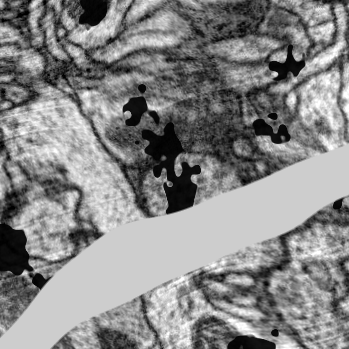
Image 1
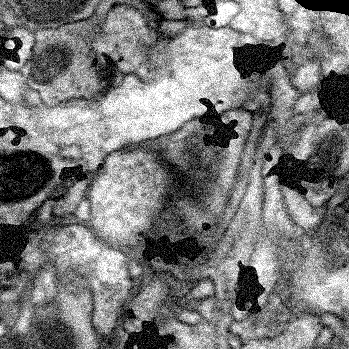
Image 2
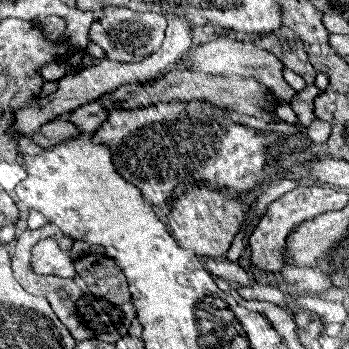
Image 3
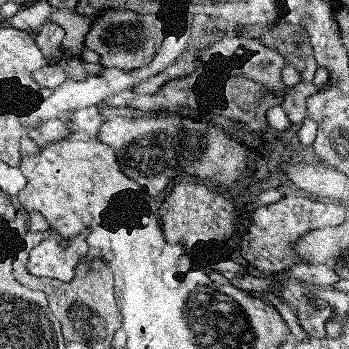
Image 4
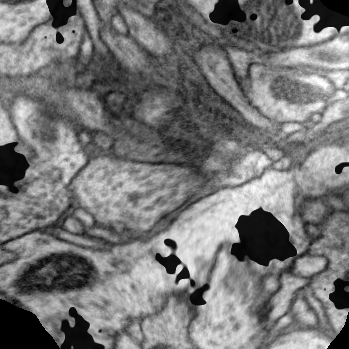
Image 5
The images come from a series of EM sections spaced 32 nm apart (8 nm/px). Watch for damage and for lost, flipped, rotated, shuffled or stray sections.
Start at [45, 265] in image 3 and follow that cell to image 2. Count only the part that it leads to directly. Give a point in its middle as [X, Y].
[123, 42]

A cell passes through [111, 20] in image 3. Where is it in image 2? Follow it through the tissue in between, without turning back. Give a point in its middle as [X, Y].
[314, 162]

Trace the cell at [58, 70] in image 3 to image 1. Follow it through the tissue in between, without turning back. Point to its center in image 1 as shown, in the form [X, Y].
[46, 133]

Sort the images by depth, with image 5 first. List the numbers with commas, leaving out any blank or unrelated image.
5, 1, 2, 4, 3

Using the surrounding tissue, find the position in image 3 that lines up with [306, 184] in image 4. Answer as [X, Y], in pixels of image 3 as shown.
[317, 172]

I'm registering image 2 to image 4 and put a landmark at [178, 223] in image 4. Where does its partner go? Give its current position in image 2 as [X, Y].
[122, 172]

